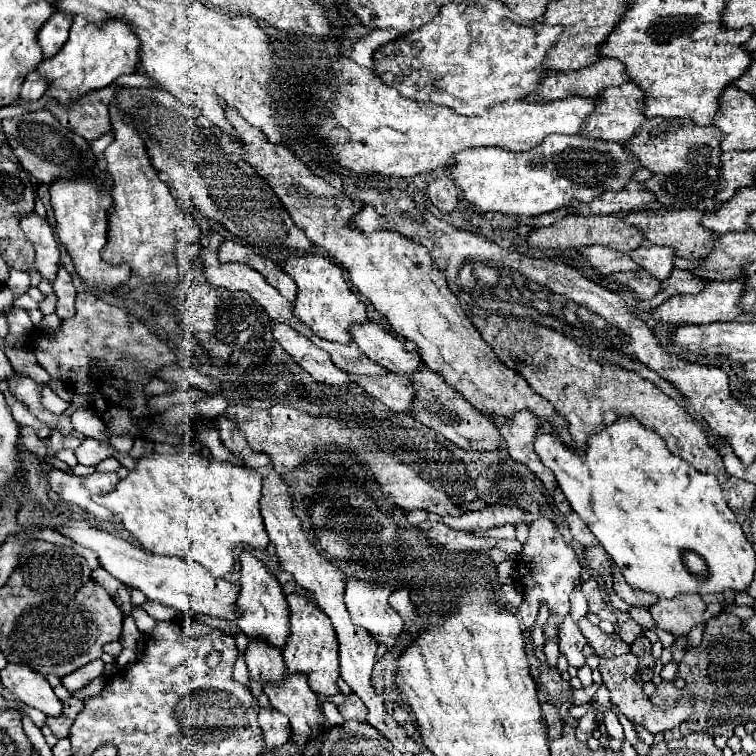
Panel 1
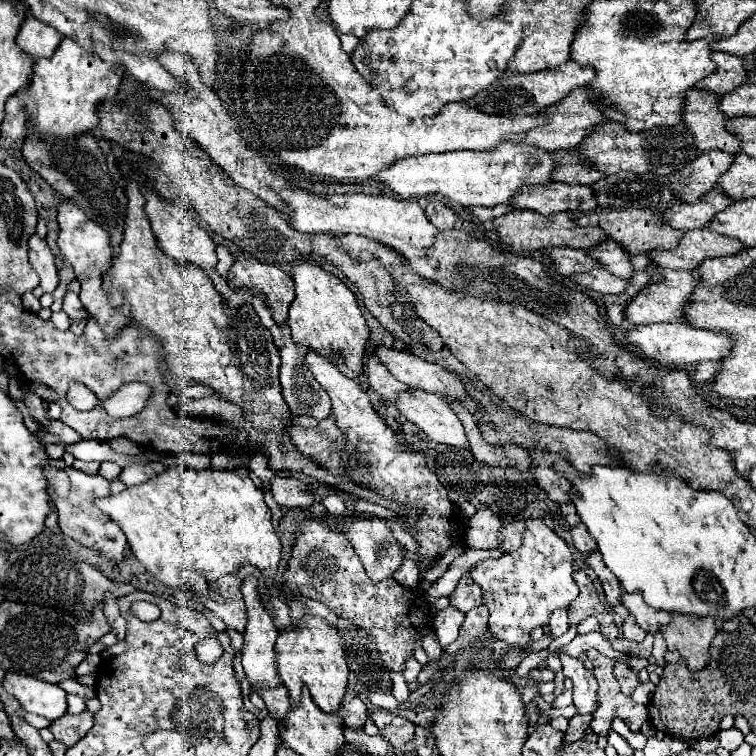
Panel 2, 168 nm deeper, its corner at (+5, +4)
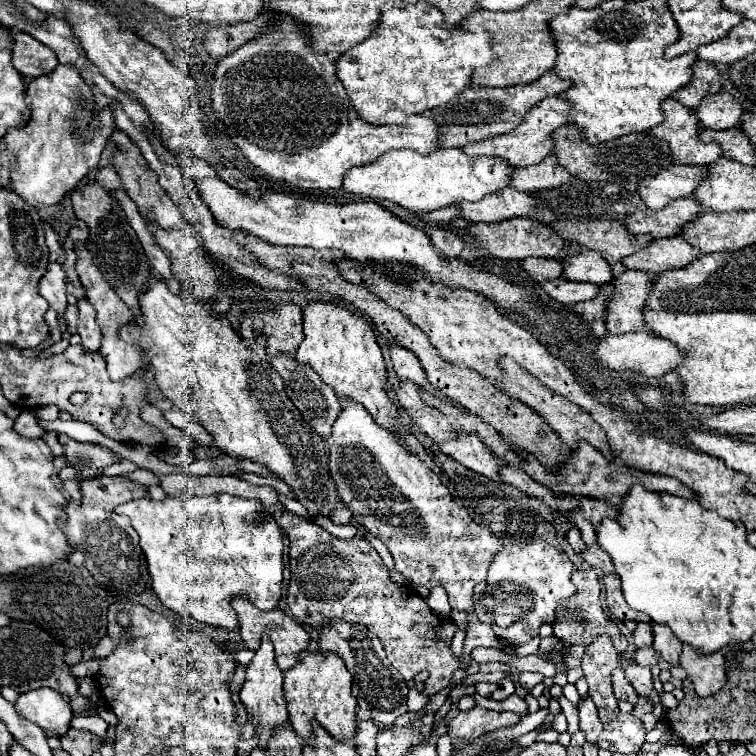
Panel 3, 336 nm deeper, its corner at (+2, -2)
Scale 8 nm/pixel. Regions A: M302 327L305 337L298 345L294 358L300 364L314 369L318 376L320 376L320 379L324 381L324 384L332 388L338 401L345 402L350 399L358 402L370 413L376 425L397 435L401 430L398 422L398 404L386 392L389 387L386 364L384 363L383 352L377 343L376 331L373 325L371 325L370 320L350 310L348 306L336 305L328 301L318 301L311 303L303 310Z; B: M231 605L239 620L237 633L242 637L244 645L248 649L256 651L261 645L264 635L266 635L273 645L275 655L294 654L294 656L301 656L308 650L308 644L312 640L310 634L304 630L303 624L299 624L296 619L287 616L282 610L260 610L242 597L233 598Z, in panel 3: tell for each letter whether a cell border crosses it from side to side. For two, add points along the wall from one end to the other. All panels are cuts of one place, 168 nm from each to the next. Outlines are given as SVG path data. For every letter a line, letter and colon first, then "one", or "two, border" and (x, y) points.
A: one
B: one

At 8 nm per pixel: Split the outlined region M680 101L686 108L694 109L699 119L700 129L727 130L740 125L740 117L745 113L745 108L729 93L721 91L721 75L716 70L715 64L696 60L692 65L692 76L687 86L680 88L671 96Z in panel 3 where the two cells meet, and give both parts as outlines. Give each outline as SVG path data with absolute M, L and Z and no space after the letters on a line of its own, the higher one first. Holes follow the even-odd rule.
M696 60L692 65L692 76L687 86L672 94L674 100L680 101L686 108L695 109L705 96L721 91L721 75L715 64Z
M720 91L704 97L694 109L700 129L727 130L740 125L745 108L729 93Z

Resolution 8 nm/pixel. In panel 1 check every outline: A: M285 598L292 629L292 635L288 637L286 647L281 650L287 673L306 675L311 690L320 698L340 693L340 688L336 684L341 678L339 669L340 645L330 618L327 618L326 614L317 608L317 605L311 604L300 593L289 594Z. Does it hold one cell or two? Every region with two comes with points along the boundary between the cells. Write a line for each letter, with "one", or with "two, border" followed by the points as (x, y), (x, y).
A: one

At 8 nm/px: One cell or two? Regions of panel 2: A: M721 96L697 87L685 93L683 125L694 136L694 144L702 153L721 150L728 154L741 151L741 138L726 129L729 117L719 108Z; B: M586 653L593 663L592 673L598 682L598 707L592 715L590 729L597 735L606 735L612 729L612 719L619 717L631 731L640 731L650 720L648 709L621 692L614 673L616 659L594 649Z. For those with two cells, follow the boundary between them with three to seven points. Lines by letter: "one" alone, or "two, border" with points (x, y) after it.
A: one
B: one

